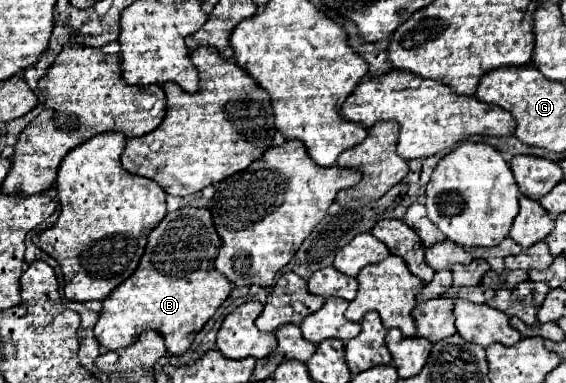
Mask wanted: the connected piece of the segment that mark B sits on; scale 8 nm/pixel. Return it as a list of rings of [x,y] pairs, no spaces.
[[[184,206],[176,212],[170,212],[164,216],[164,220],[150,232],[146,252],[136,268],[136,272],[112,292],[104,300],[104,308],[100,312],[100,318],[94,326],[94,336],[106,350],[120,350],[128,344],[134,344],[138,336],[148,330],[156,328],[166,340],[166,348],[172,356],[182,356],[196,334],[204,328],[204,324],[214,316],[214,312],[220,308],[220,304],[230,296],[232,284],[226,280],[224,274],[220,274],[214,268],[214,260],[218,256],[218,248],[222,246],[222,240],[214,228],[210,208],[192,208]]]

